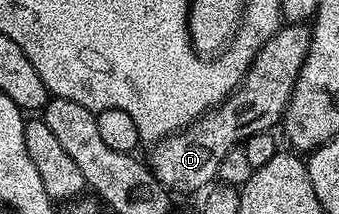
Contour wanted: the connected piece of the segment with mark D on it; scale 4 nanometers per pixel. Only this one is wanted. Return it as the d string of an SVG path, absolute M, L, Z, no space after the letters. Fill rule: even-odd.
M287 24L271 36L257 52L243 81L222 104L150 147L149 165L155 179L176 195L210 187L216 181L221 159L233 147L246 142L249 136L266 134L280 125L310 43L311 27L307 24Z

